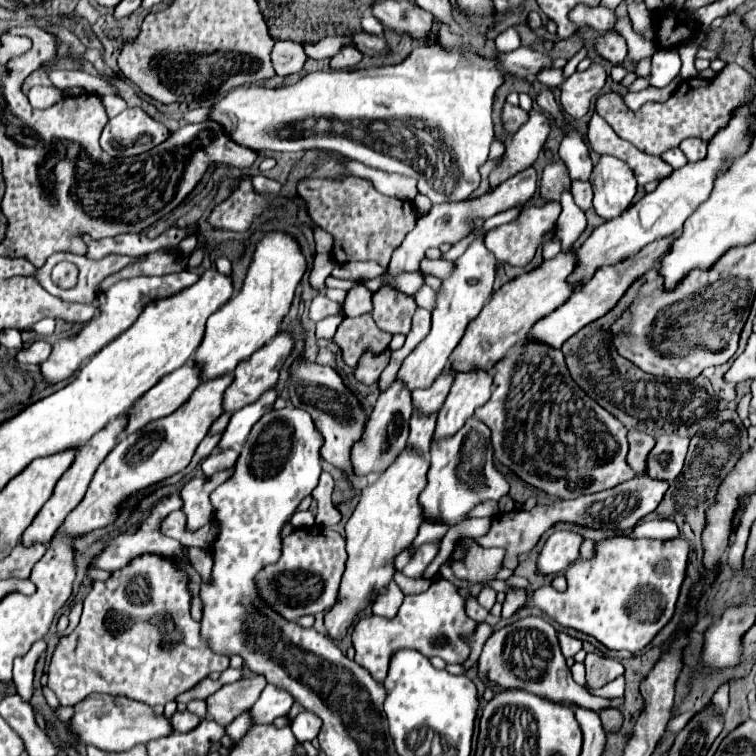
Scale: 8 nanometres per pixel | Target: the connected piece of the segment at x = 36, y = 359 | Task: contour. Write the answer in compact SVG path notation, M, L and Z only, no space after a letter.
M33 342L29 348L19 350L15 354L15 362L17 364L39 364L45 356L49 356L49 350L51 350L51 344L47 344L47 342Z

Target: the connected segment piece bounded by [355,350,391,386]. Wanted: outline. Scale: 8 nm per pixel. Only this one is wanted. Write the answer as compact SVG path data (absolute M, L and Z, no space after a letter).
M385 350L381 352L379 356L373 356L373 354L365 354L359 362L359 366L355 368L355 378L361 382L361 384L373 384L379 380L383 368L389 364L389 356L391 352Z

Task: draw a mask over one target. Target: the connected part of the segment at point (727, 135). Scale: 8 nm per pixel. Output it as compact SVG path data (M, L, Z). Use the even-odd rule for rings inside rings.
M741 110L741 114L735 114L733 122L729 122L725 130L719 130L717 138L713 138L713 142L709 144L705 160L673 170L669 178L659 182L655 192L645 194L639 202L635 202L629 210L625 210L625 214L595 228L591 236L585 240L585 244L577 250L579 262L573 276L569 276L569 280L587 282L599 266L621 262L623 258L637 254L643 246L647 246L653 240L671 236L675 232L679 234L683 228L683 222L697 210L701 202L705 202L705 198L709 198L715 178L721 172L725 172L749 148L749 142L751 142L749 122L753 122L753 118L745 118L745 110Z

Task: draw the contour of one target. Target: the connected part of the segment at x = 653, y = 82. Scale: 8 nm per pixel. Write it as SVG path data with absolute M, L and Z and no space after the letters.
M675 48L671 50L657 50L651 58L649 70L649 86L665 88L681 70L681 58Z

